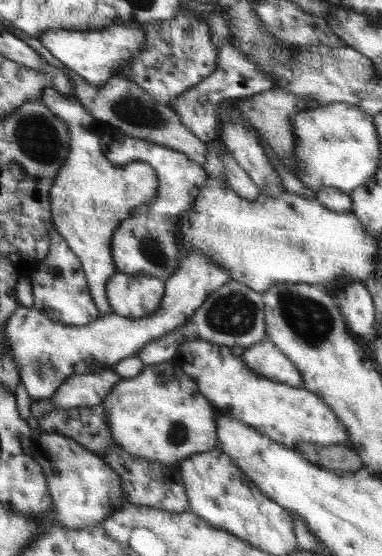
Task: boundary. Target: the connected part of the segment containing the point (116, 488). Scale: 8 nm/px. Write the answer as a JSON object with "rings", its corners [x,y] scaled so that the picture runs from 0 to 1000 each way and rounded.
{"rings":[[[105,772],[102,779],[81,775],[76,784],[76,797],[84,804],[73,809],[92,826],[92,831],[107,838],[113,856],[123,863],[136,914],[131,917],[131,933],[139,935],[139,946],[154,946],[154,950],[243,948],[249,942],[267,941],[291,924],[317,919],[330,910],[327,879],[322,879],[317,858],[264,822],[257,822],[230,806],[202,797],[196,790],[181,788],[160,779]]]}

